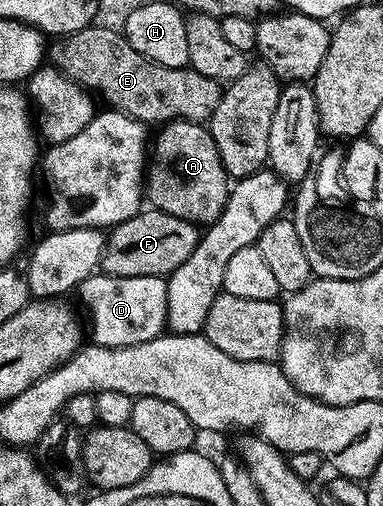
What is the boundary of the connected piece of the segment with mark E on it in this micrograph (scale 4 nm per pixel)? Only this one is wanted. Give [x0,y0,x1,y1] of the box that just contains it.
[48,23,222,123]

